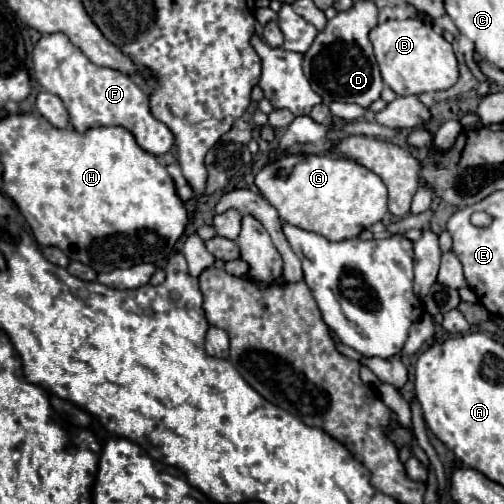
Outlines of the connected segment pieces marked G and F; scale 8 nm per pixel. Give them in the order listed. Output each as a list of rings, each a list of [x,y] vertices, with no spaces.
[[[280,156],[268,162],[256,174],[256,186],[260,188],[262,196],[278,210],[284,222],[308,232],[316,232],[332,242],[356,238],[364,228],[380,222],[382,216],[388,212],[386,206],[388,194],[382,178],[366,170],[364,166],[356,164],[354,160],[338,158],[338,156]]]
[[[60,32],[42,36],[34,48],[34,70],[40,86],[62,98],[70,114],[70,124],[78,132],[94,126],[122,126],[134,134],[140,148],[154,156],[162,156],[172,148],[174,136],[166,124],[152,116],[148,92],[122,72],[94,66],[68,36]]]

